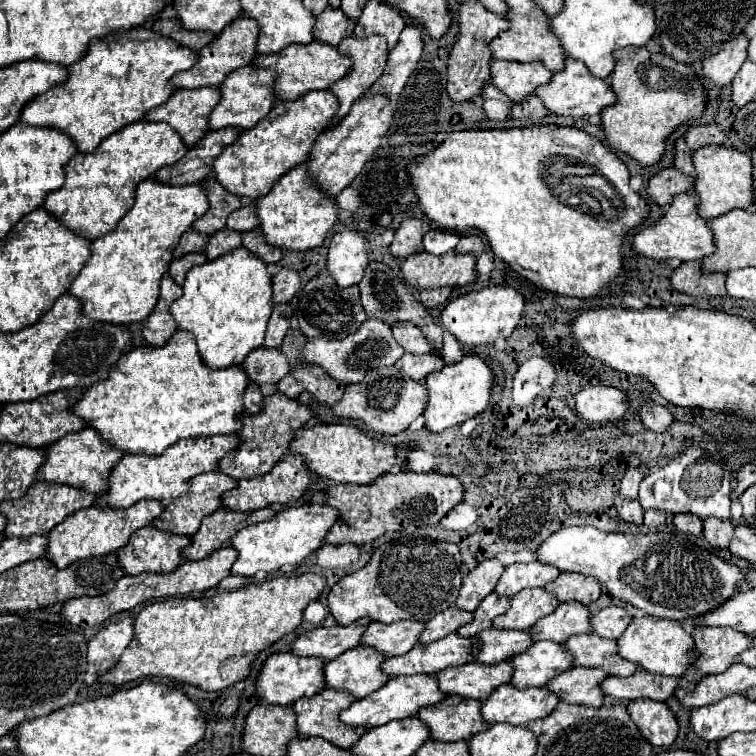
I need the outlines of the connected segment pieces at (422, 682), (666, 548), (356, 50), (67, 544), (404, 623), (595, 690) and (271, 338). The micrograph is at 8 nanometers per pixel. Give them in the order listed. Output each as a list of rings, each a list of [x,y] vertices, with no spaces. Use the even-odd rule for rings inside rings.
[[[423,674],[423,676],[399,676],[399,678],[389,678],[385,686],[381,686],[379,690],[375,690],[373,694],[355,700],[355,704],[351,704],[349,708],[339,712],[339,718],[343,724],[347,726],[363,726],[363,728],[373,728],[373,726],[381,726],[387,724],[391,720],[403,720],[409,718],[413,714],[417,714],[419,708],[423,706],[431,706],[441,702],[445,696],[443,692],[439,692],[437,684],[435,684],[435,676],[433,674]]]
[[[571,526],[553,532],[537,550],[535,560],[565,572],[593,576],[609,594],[633,604],[649,616],[687,620],[723,604],[743,580],[743,570],[723,562],[701,540],[691,540],[679,532],[621,534],[599,532],[593,526]]]
[[[347,36],[337,46],[343,56],[353,60],[353,66],[347,76],[331,84],[329,92],[333,92],[339,100],[339,110],[331,120],[331,126],[339,124],[353,106],[355,100],[381,76],[387,60],[387,42],[381,36],[371,36],[367,40],[357,40],[355,36]]]
[[[143,500],[137,502],[129,508],[83,508],[71,516],[67,516],[61,524],[57,524],[49,534],[49,544],[45,548],[45,556],[55,568],[67,568],[69,564],[77,562],[77,560],[85,560],[85,558],[93,558],[93,556],[105,556],[111,554],[115,550],[119,550],[121,546],[127,544],[129,536],[151,524],[155,518],[159,518],[159,514],[163,512],[163,504],[161,502],[153,502],[153,500]]]
[[[399,620],[393,624],[371,622],[363,632],[361,644],[385,656],[397,656],[409,652],[409,648],[417,644],[419,632],[423,632],[423,624],[415,620]]]
[[[569,668],[551,678],[545,688],[555,692],[563,702],[599,708],[603,704],[603,692],[599,690],[603,678],[605,672],[599,668]]]
[[[275,304],[271,318],[267,322],[267,332],[265,332],[265,342],[263,348],[277,348],[283,340],[283,336],[289,330],[289,318],[293,316],[293,310],[289,304]]]

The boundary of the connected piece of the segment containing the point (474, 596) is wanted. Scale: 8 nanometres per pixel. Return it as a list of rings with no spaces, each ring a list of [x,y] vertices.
[[[491,558],[491,560],[481,562],[475,570],[471,570],[463,578],[463,586],[457,596],[457,606],[461,610],[473,612],[479,606],[479,602],[493,592],[499,576],[503,574],[503,568],[505,568],[503,564]]]

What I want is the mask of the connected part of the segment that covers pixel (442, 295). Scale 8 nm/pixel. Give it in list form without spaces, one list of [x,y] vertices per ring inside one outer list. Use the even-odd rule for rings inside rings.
[[[441,288],[441,290],[421,290],[419,298],[421,298],[421,302],[423,302],[425,308],[437,308],[437,306],[441,306],[441,304],[447,302],[449,290],[451,290],[451,288]]]

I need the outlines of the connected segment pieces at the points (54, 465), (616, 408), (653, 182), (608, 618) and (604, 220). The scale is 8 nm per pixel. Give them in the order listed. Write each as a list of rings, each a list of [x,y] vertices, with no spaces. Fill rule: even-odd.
[[[83,428],[79,432],[71,432],[63,436],[61,440],[49,444],[45,448],[45,462],[35,472],[37,482],[55,482],[55,484],[69,484],[79,490],[85,490],[89,494],[97,494],[103,488],[107,488],[107,472],[115,462],[119,462],[123,452],[115,452],[115,448],[107,448],[99,440],[97,432],[91,432],[91,428]]]
[[[585,386],[575,396],[575,408],[581,420],[587,424],[605,424],[617,422],[627,414],[629,398],[625,392],[613,386]]]
[[[665,168],[649,178],[647,202],[665,206],[671,202],[671,196],[675,196],[679,192],[689,192],[691,184],[693,184],[691,176],[687,176],[675,168]]]
[[[609,606],[609,608],[603,608],[597,614],[593,614],[589,622],[591,622],[595,634],[599,634],[603,638],[617,640],[625,632],[627,624],[631,622],[631,616],[627,614],[625,608]]]
[[[573,126],[449,132],[435,150],[409,160],[407,176],[421,212],[441,230],[485,236],[493,254],[519,276],[543,290],[577,298],[603,296],[609,282],[623,284],[621,240],[649,216],[647,202],[629,188],[629,170],[621,158]]]

